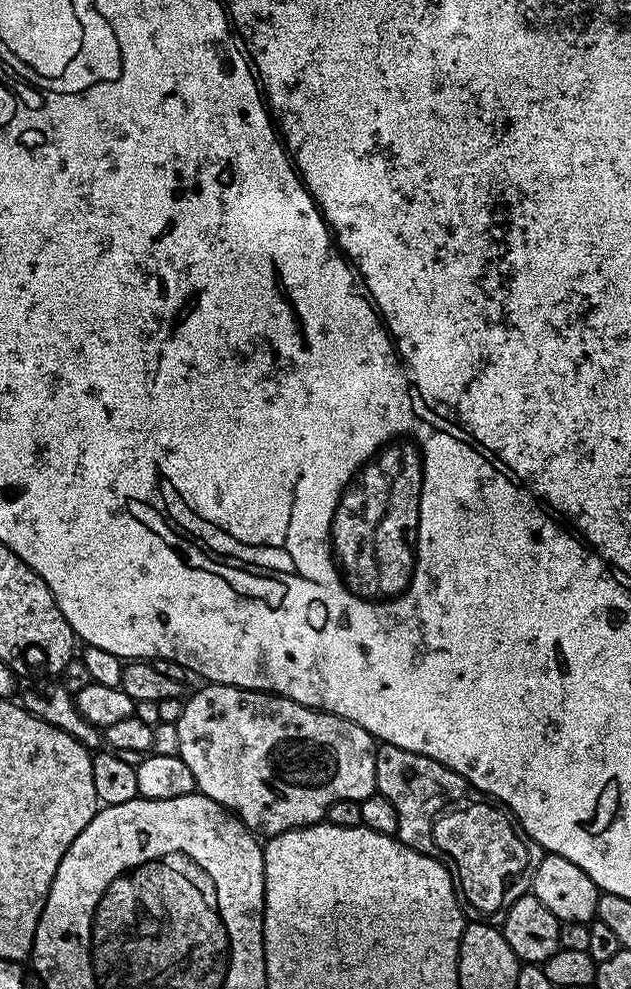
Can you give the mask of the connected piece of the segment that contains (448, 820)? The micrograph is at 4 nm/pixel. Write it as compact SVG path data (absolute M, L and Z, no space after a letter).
M381 743L377 747L374 774L376 775L376 792L390 798L394 810L398 810L398 830L396 831L398 839L406 846L436 860L436 848L430 842L428 828L438 828L440 846L446 848L446 852L450 852L460 866L460 874L458 878L452 880L452 885L456 887L456 897L465 917L474 914L474 922L477 924L503 925L504 913L508 911L508 908L514 906L518 898L529 895L534 870L538 870L536 860L534 864L528 866L528 858L532 858L532 850L524 850L518 844L520 836L514 834L514 828L508 828L508 824L500 816L504 805L479 792L466 778L462 778L454 770L434 762L434 758L426 758L410 750L402 750L393 744Z

